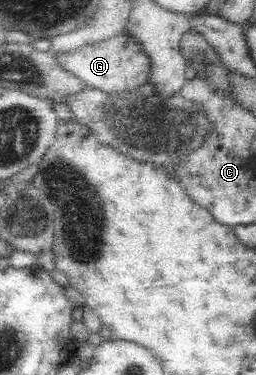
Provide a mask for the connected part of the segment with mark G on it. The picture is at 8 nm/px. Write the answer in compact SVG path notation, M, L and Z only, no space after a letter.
M127 33L79 44L70 50L50 52L56 65L71 72L85 86L100 89L105 93L134 90L146 83L149 60L141 46Z

